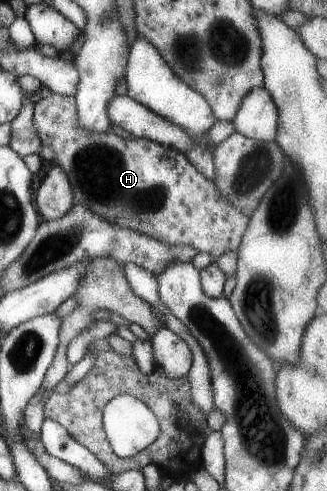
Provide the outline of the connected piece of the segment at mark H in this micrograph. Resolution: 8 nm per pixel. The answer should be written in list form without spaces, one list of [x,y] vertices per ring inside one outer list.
[[[48,91],[43,94],[42,98],[34,104],[34,124],[42,141],[43,146],[50,147],[55,151],[55,163],[59,165],[67,177],[69,177],[69,183],[73,187],[73,195],[75,202],[81,205],[87,205],[93,213],[97,213],[99,217],[105,217],[107,221],[115,223],[115,225],[123,225],[125,229],[135,229],[139,233],[145,233],[151,237],[157,237],[159,241],[165,241],[170,245],[189,245],[193,249],[197,249],[199,252],[209,253],[213,256],[213,259],[221,257],[223,253],[229,253],[229,251],[238,251],[239,245],[241,245],[241,239],[243,239],[243,233],[249,225],[249,219],[251,217],[248,214],[243,213],[241,209],[233,207],[215,187],[215,183],[203,176],[189,161],[189,158],[184,153],[179,153],[175,149],[165,147],[164,145],[149,141],[145,138],[129,138],[125,139],[119,137],[113,131],[107,133],[95,133],[95,131],[89,131],[89,129],[83,129],[77,124],[77,103],[75,94],[72,95],[61,95],[55,92]]]

